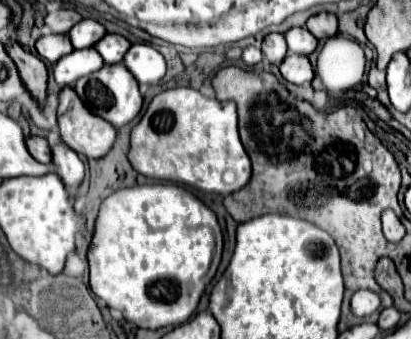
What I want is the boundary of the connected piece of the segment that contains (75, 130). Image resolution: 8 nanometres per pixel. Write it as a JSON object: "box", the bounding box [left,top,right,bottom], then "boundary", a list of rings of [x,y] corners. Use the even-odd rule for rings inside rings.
{"box":[57,88,115,158],"boundary":[[[61,88],[57,98],[57,120],[63,142],[87,158],[105,156],[115,140],[115,128],[91,114],[73,88]]]}

